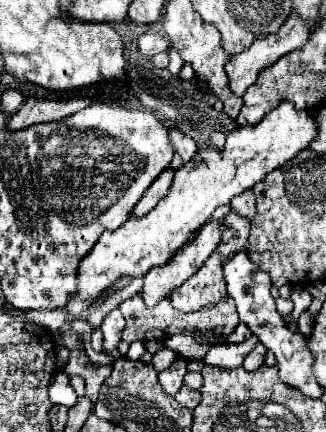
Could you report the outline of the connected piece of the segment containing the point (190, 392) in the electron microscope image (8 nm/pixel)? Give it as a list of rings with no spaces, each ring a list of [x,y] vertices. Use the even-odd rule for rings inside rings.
[[[183,385],[183,387],[177,391],[175,399],[177,399],[181,405],[185,405],[185,407],[193,409],[193,407],[197,407],[197,405],[199,405],[199,401],[201,401],[201,393],[199,393],[199,391],[195,391],[195,389],[189,389],[187,385]]]

